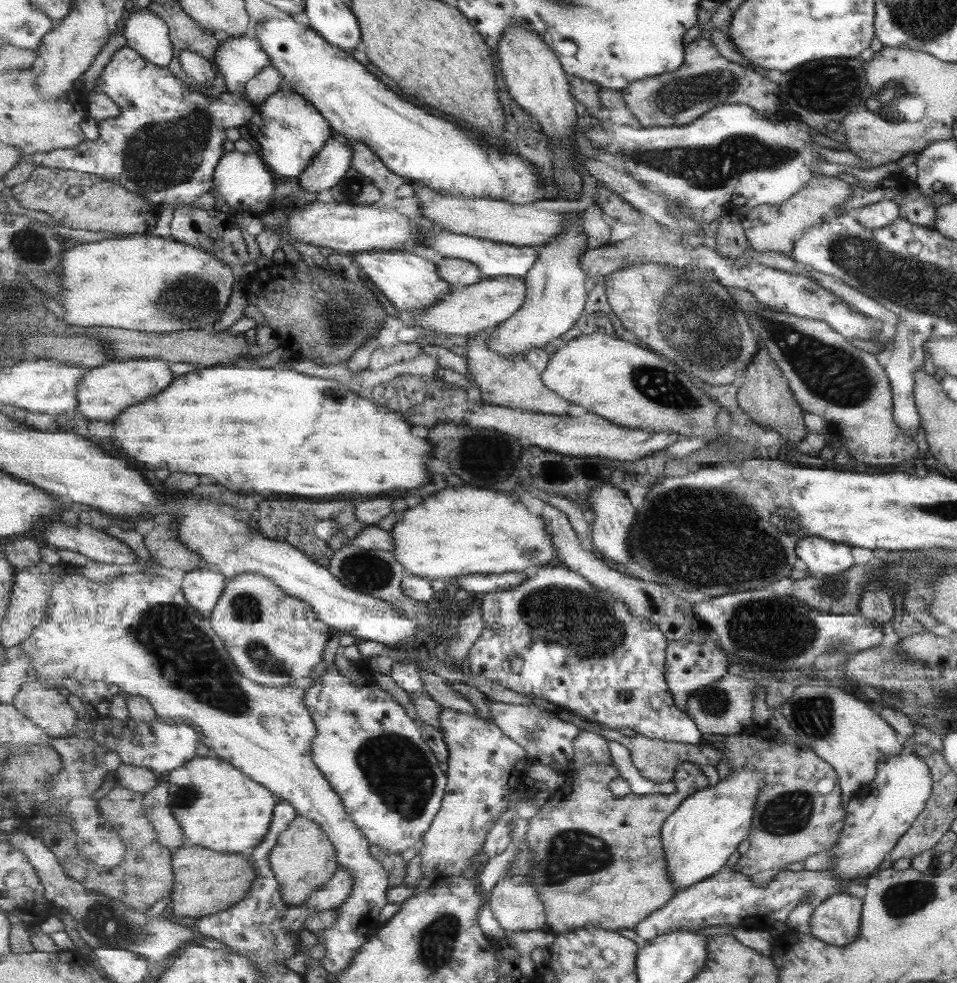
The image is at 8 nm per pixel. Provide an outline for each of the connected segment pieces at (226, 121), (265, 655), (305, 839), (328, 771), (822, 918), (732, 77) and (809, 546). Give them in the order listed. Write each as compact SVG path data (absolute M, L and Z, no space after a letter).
M123 47L121 50L118 50L111 59L111 62L105 67L100 80L98 82L99 90L107 93L119 106L122 108L122 113L115 119L105 119L98 122L99 126L99 137L96 141L86 141L79 144L75 148L70 149L55 149L51 152L36 152L33 156L33 164L37 166L47 166L47 168L60 168L65 170L76 170L79 172L96 174L101 176L103 179L120 184L123 188L146 198L149 202L153 204L158 204L159 206L175 206L174 210L178 207L183 207L184 205L191 205L192 202L195 202L197 198L201 198L203 194L207 192L212 193L214 188L214 172L216 171L217 165L223 155L226 153L223 151L223 144L227 140L227 130L229 128L239 128L240 126L246 127L249 124L255 113L263 107L263 103L255 104L251 102L251 99L244 97L245 94L236 94L227 91L226 93L220 94L218 97L215 95L206 95L201 91L196 91L190 86L186 85L186 82L183 82L183 79L180 79L178 75L174 73L169 67L163 68L157 66L153 62L149 62L142 54L139 54L139 51L136 51L133 47Z
M254 572L238 574L228 581L210 620L227 642L241 674L270 687L311 677L313 668L321 664L334 631L318 617L311 603L287 594L275 579Z
M298 815L290 828L279 837L277 847L270 854L270 861L281 884L283 898L291 906L306 904L312 894L323 890L323 887L333 880L341 867L338 852L327 833L316 822L301 815Z
M333 663L324 675L315 678L312 687L305 692L305 702L307 708L314 718L315 726L319 735L315 737L314 745L314 759L319 770L325 774L325 778L330 781L334 789L340 794L346 811L351 818L354 819L355 824L364 832L365 837L369 839L371 845L379 846L389 852L401 854L409 848L418 847L423 841L423 835L431 829L432 822L435 820L437 813L442 809L442 802L446 793L448 785L448 772L443 772L439 768L439 760L437 759L434 750L423 741L421 728L413 718L405 714L403 706L399 702L393 700L385 690L382 690L373 679L373 672L368 667L363 667L360 678L354 680L340 673L340 669Z
M835 893L825 900L814 904L810 916L809 928L811 936L831 946L851 944L858 936L861 928L862 901L847 893Z
M699 37L687 50L687 62L683 63L683 82L675 74L662 74L630 84L622 90L624 104L643 127L687 126L702 114L725 105L749 105L755 107L770 121L783 121L784 111L777 105L781 89L766 76L738 63L726 60L717 52L711 39Z
M817 535L800 538L794 546L794 554L805 562L806 570L811 574L832 575L854 564L850 546Z

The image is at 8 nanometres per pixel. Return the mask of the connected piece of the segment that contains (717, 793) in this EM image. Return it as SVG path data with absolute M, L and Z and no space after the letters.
M755 768L732 770L716 785L695 792L667 819L662 840L670 875L678 892L685 887L703 882L721 870L727 860L749 840L754 826L755 805L760 789L765 786L763 776Z

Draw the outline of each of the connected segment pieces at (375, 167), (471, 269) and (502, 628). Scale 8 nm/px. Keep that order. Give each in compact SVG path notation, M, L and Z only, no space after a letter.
M363 142L349 143L353 151L352 167L367 178L371 178L373 184L376 184L383 192L389 192L399 198L416 194L415 185L408 179L395 174L379 158L379 155L371 150L370 146Z
M444 259L436 264L438 272L451 285L451 290L461 290L481 282L481 271L476 264L460 259Z
M542 565L532 571L526 572L507 572L507 574L480 574L480 575L465 575L455 577L449 584L454 584L456 588L461 588L472 595L474 593L483 593L484 599L482 601L482 609L485 617L485 628L479 640L471 647L468 660L470 662L470 672L474 674L481 674L487 679L502 685L508 689L515 691L521 695L530 698L545 699L551 704L558 706L559 711L566 716L579 716L583 720L607 726L611 730L629 728L636 733L647 738L658 739L667 742L681 742L683 744L699 745L703 741L703 733L698 729L695 720L690 715L679 709L675 703L675 696L670 691L670 686L666 681L666 664L667 651L669 640L665 632L660 629L657 623L654 623L648 618L638 617L629 610L626 602L618 599L609 591L596 587L590 580L587 580L582 574L569 570L565 566L557 565L551 567L549 565Z

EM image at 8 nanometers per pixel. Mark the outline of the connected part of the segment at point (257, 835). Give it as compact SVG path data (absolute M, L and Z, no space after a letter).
M195 756L166 776L170 784L170 807L175 810L183 832L192 845L221 853L250 853L263 844L279 800L262 784L255 782L220 756Z

